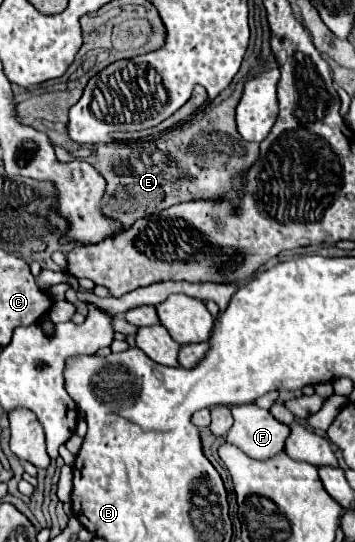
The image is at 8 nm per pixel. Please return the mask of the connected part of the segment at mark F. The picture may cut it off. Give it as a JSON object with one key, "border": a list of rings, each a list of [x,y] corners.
{"border":[[[247,403],[247,405],[235,405],[231,407],[231,413],[233,413],[233,427],[229,429],[227,433],[227,441],[235,447],[239,447],[245,455],[249,455],[251,459],[273,459],[277,457],[277,453],[283,453],[285,451],[285,441],[289,437],[289,427],[279,423],[267,409],[259,409],[257,405],[253,403]]]}

